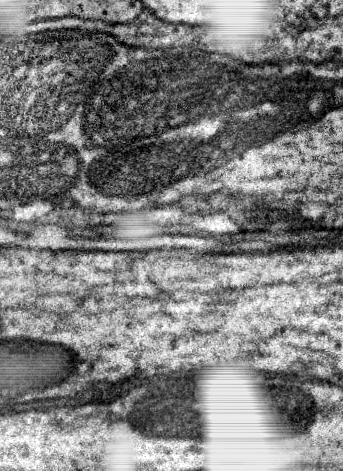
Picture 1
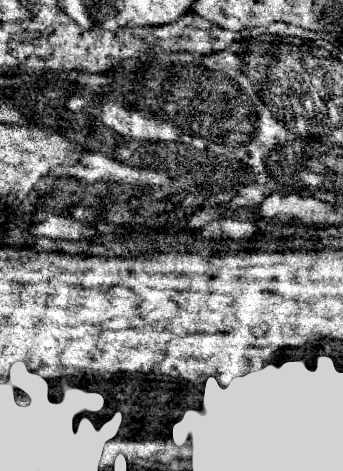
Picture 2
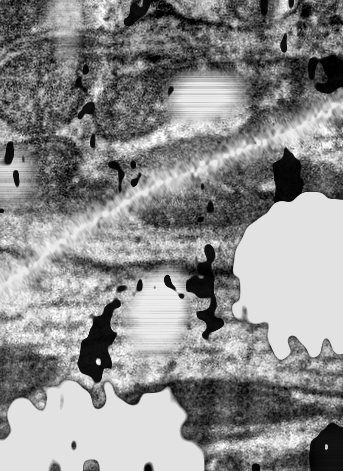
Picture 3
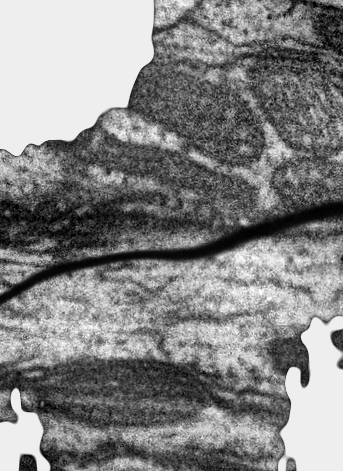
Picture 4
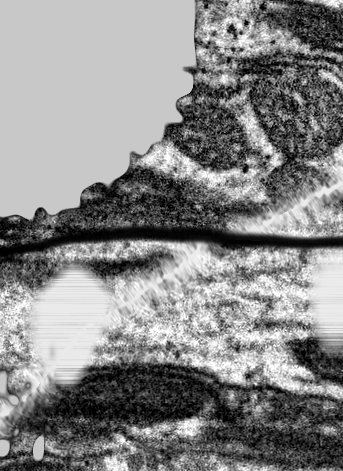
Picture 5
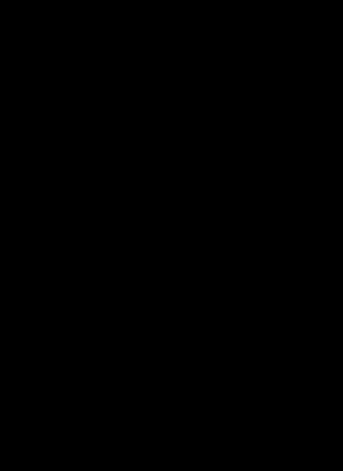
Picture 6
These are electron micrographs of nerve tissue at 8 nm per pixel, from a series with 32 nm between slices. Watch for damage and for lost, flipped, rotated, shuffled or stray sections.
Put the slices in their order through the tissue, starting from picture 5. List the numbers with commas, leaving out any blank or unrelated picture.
5, 3, 4, 2, 1

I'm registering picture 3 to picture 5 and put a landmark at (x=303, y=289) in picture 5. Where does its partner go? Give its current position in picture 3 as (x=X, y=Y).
(x=39, y=310)

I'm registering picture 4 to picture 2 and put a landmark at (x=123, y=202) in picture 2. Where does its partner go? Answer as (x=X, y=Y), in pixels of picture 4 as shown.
(x=127, y=213)

